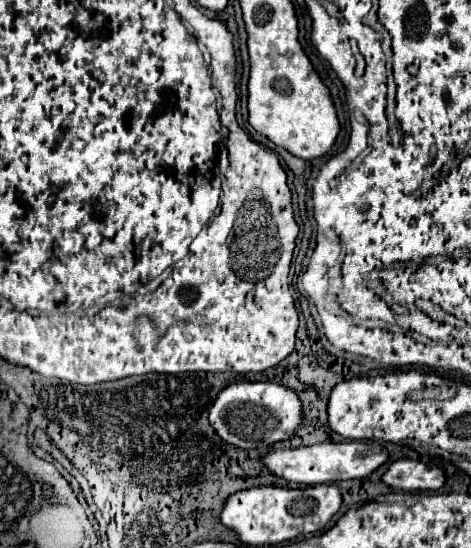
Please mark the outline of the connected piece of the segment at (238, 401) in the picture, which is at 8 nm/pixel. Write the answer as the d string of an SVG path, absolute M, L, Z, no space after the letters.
M268 381L232 383L220 391L210 409L210 423L216 433L226 443L242 449L264 449L278 441L292 439L300 429L302 417L300 397L292 389Z

